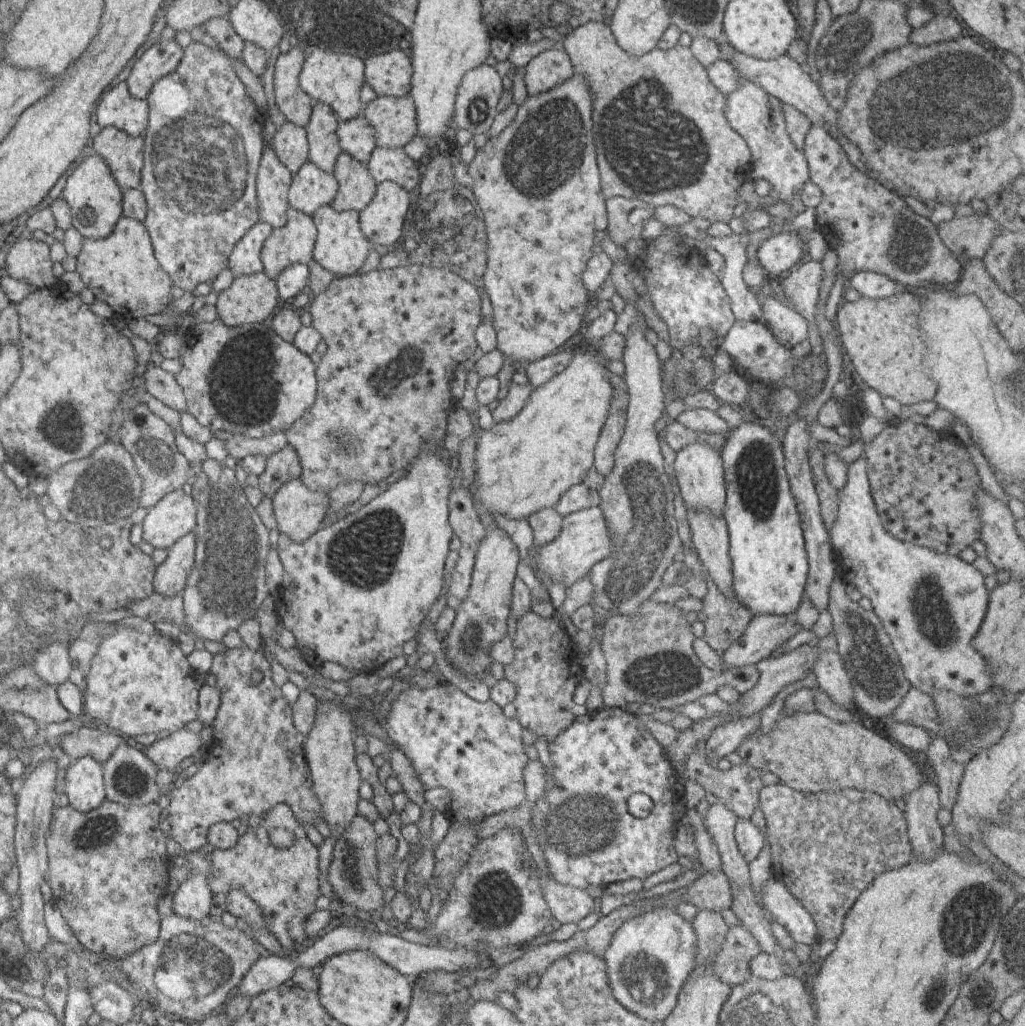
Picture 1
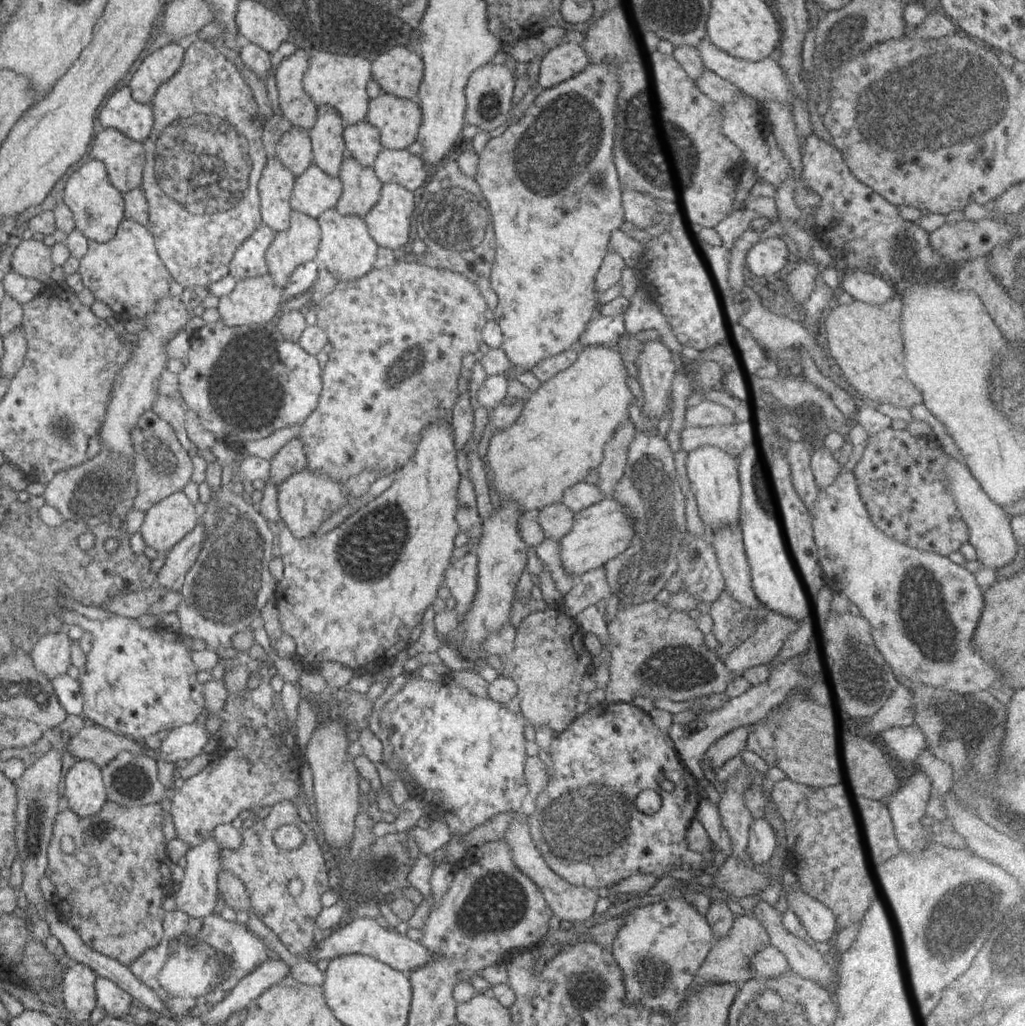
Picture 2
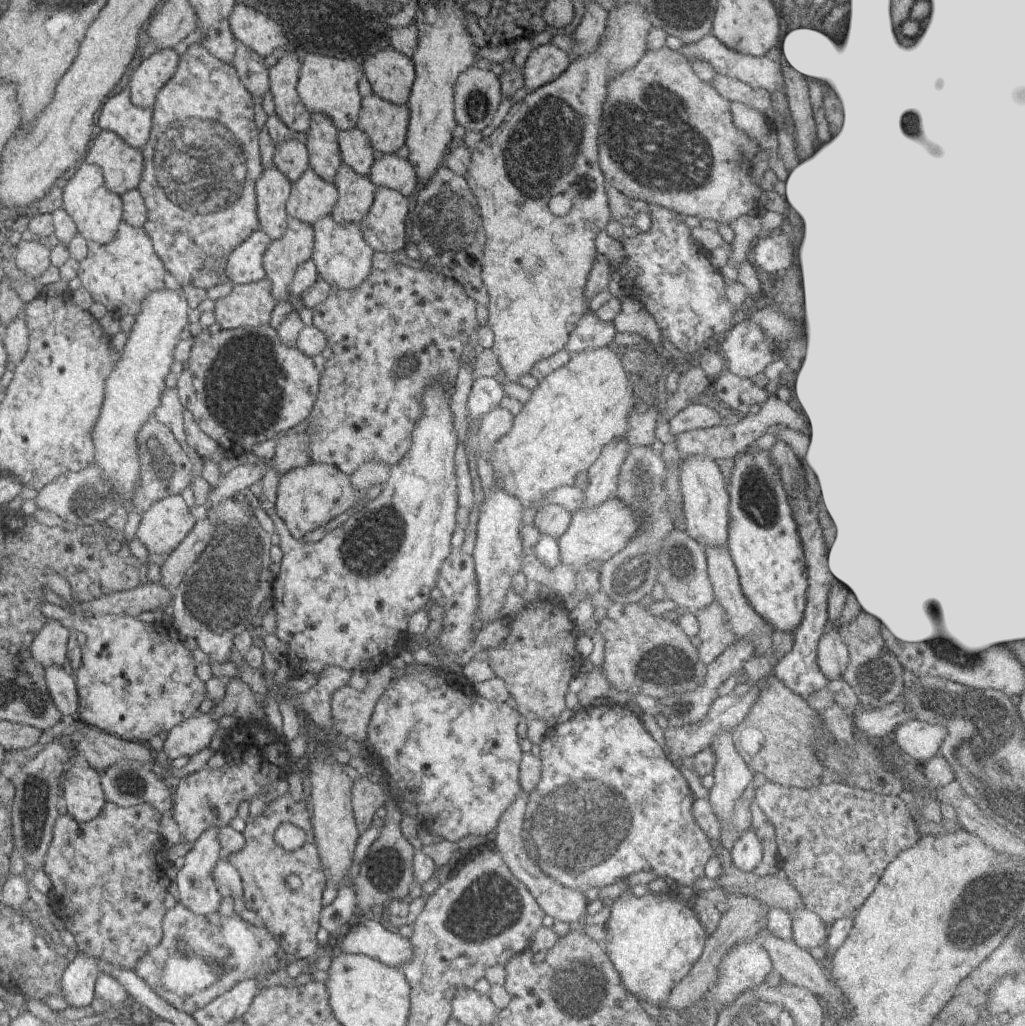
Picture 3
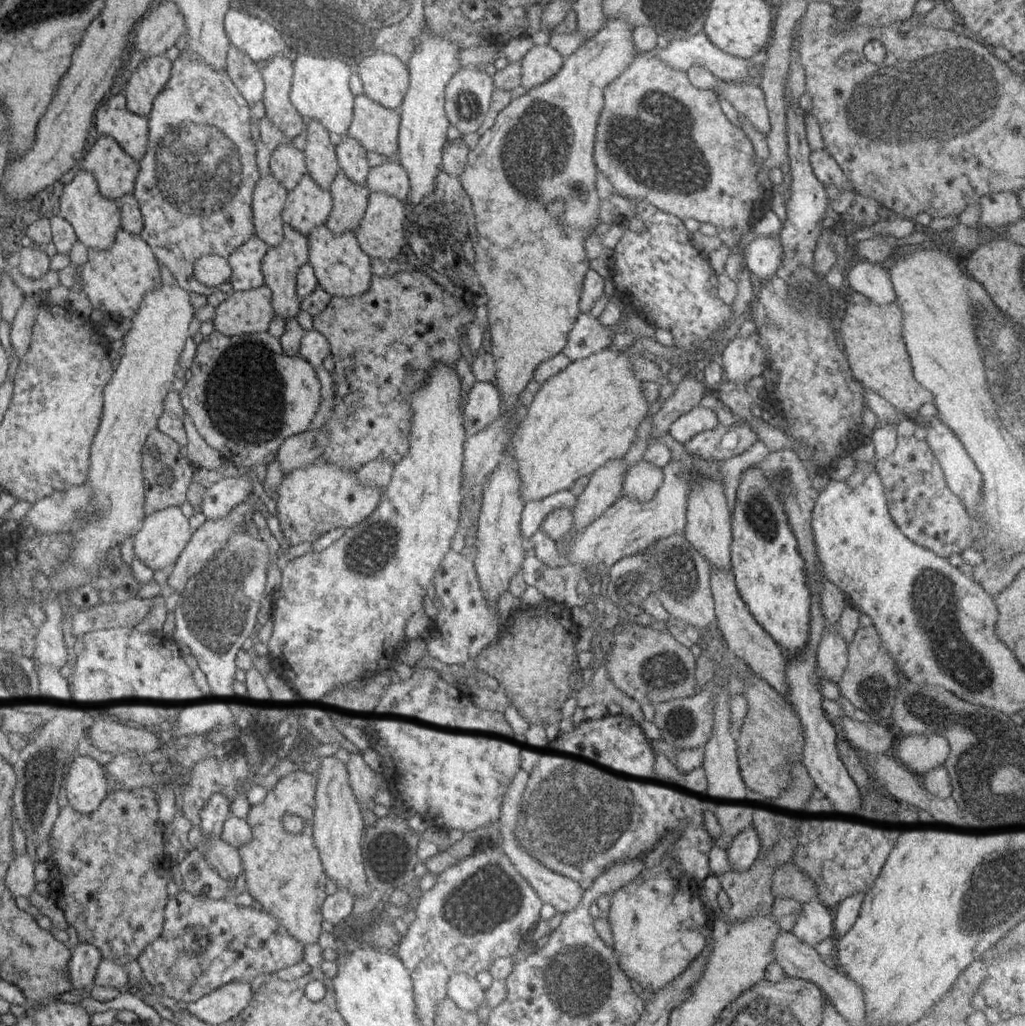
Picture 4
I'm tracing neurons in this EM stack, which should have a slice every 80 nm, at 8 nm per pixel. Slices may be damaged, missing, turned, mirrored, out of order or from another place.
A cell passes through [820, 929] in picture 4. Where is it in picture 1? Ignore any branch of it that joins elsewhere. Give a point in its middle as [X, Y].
[798, 922]

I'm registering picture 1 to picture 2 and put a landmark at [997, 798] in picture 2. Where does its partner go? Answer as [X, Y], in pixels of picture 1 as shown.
[1007, 795]

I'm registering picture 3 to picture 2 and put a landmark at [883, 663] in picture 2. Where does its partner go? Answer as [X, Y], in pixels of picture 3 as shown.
[894, 660]

